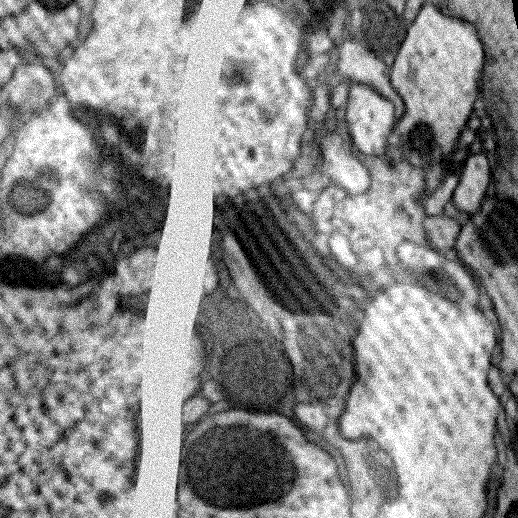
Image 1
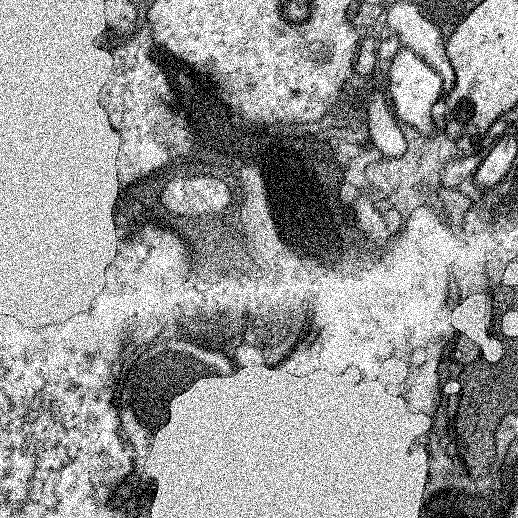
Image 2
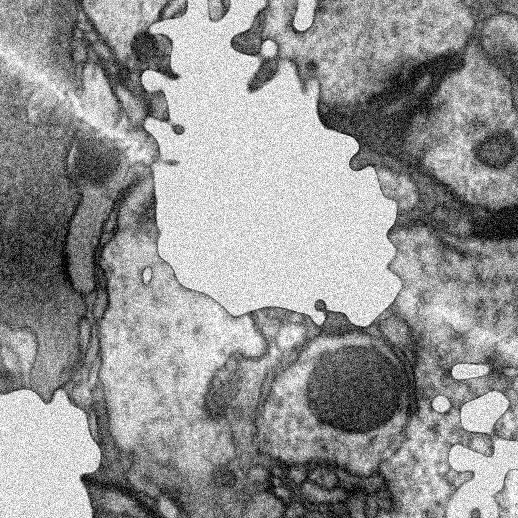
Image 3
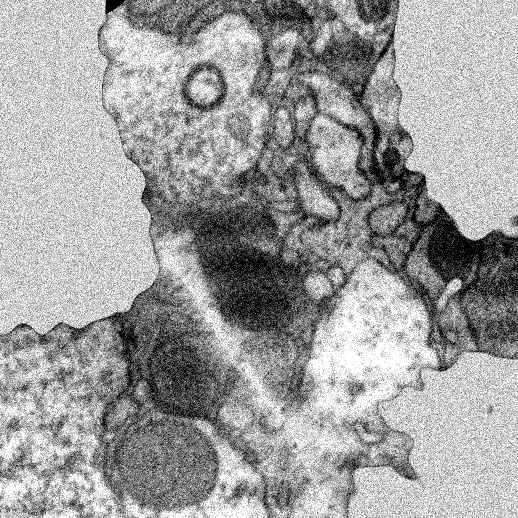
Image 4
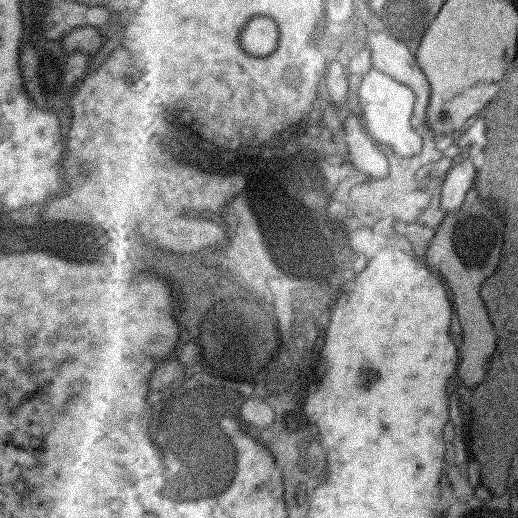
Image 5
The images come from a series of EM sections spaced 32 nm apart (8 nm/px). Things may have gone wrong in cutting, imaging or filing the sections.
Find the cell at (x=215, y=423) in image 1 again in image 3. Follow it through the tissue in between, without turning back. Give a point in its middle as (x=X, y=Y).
(x=345, y=401)

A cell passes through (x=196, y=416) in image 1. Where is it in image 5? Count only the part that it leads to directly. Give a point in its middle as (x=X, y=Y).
(x=161, y=378)

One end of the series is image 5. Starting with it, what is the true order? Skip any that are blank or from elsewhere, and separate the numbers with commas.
5, 4, 2, 3, 1

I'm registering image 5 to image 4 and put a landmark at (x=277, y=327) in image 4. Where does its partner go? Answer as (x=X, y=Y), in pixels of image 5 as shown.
(x=321, y=280)

